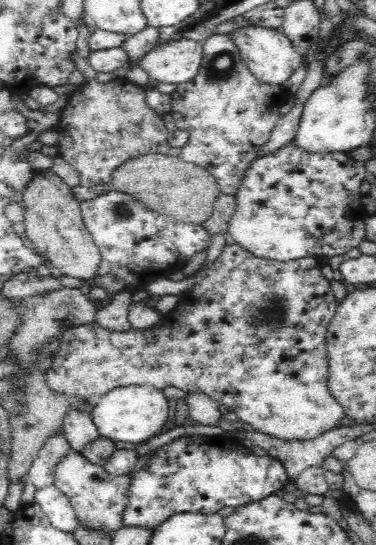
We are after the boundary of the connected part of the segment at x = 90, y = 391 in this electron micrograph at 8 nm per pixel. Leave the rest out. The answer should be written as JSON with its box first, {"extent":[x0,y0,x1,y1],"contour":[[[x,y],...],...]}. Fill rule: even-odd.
{"extent":[44,240,345,441],"contour":[[[230,240],[224,247],[222,254],[208,265],[205,270],[192,276],[193,286],[190,288],[189,301],[178,302],[173,310],[164,315],[162,321],[144,331],[126,330],[112,331],[100,327],[96,321],[67,329],[59,337],[59,346],[51,355],[53,359],[50,369],[44,371],[47,386],[56,394],[76,396],[82,400],[92,401],[97,397],[109,393],[111,389],[129,385],[147,385],[162,390],[164,387],[179,387],[186,393],[204,393],[219,404],[226,405],[236,413],[238,419],[242,420],[246,428],[266,433],[278,439],[286,441],[312,439],[325,431],[330,431],[339,425],[339,421],[345,416],[343,407],[334,400],[327,386],[328,381],[328,352],[326,332],[330,320],[334,317],[337,302],[330,289],[330,284],[320,272],[319,258],[304,257],[296,261],[272,261],[256,257],[243,249],[240,245],[233,244]]]}

